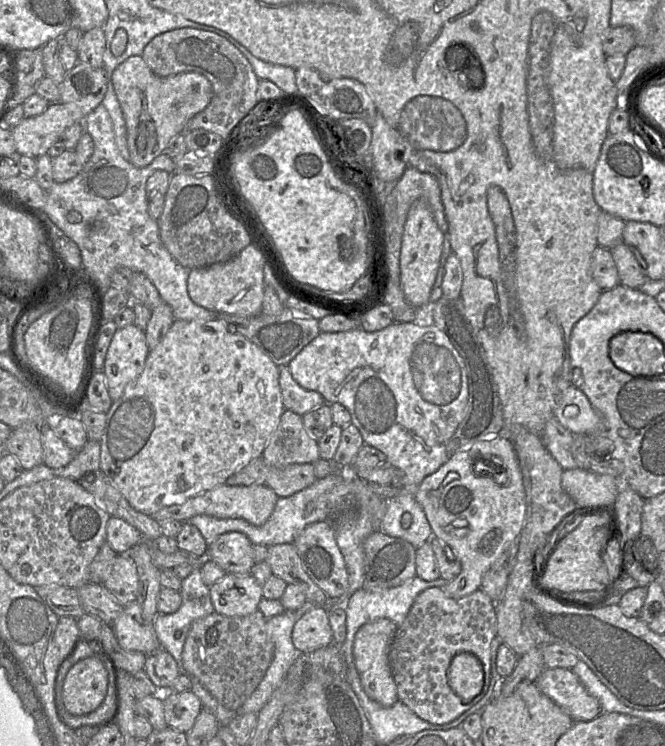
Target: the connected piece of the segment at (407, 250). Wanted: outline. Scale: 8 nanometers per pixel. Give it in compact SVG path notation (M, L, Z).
M415 201L407 215L400 250L400 283L406 300L416 308L429 302L438 272L443 244L443 233L424 201Z

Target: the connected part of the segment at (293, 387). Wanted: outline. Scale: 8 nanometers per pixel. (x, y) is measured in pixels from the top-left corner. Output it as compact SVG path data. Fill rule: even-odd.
M288 365L280 368L279 384L284 408L303 416L314 408L325 403L323 396L317 391L301 387L292 377Z

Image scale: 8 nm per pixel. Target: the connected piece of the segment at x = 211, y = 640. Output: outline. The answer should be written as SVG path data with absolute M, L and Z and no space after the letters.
M261 611L246 616L228 617L216 612L192 622L187 634L182 664L192 679L199 682L229 710L237 710L256 690L274 656L274 644L266 630Z

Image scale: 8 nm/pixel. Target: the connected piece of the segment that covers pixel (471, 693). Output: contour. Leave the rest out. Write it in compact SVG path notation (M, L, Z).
M456 654L447 670L447 680L452 691L463 700L471 700L481 691L484 670L480 660L473 654Z

